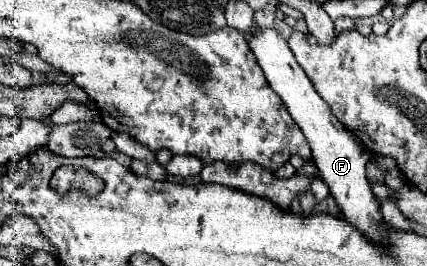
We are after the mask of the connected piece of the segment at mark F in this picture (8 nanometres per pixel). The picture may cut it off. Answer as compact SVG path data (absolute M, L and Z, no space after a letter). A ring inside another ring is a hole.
M256 30L252 40L248 42L268 84L272 90L282 98L284 106L288 108L294 122L300 126L302 134L306 136L310 148L312 148L312 160L318 166L320 178L328 184L330 194L336 198L344 218L350 222L356 222L356 226L368 234L372 240L376 240L376 234L380 234L378 224L382 222L380 216L380 202L370 192L368 178L364 174L366 162L368 162L368 150L362 146L362 142L342 126L342 122L330 112L330 108L322 102L322 98L316 94L310 78L296 62L292 50L288 48L288 42L274 30Z

